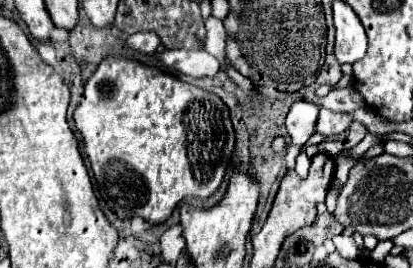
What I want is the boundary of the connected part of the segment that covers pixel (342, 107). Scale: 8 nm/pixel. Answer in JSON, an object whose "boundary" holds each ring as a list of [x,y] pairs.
{"boundary":[[[345,87],[345,89],[331,89],[329,95],[319,97],[317,99],[319,105],[339,111],[339,113],[353,113],[355,109],[363,107],[365,101],[361,101],[361,95],[353,89],[353,87]]]}

